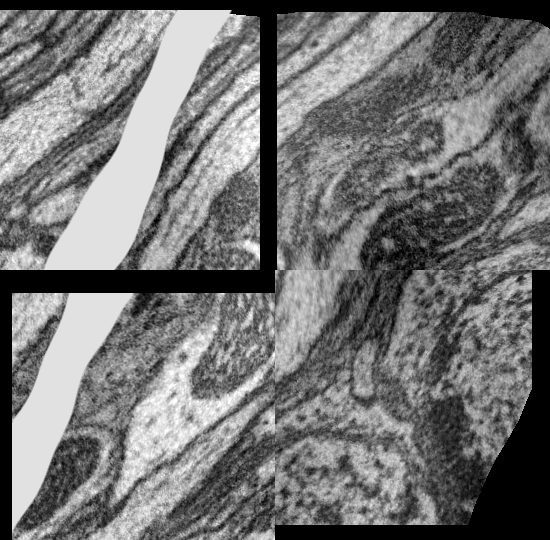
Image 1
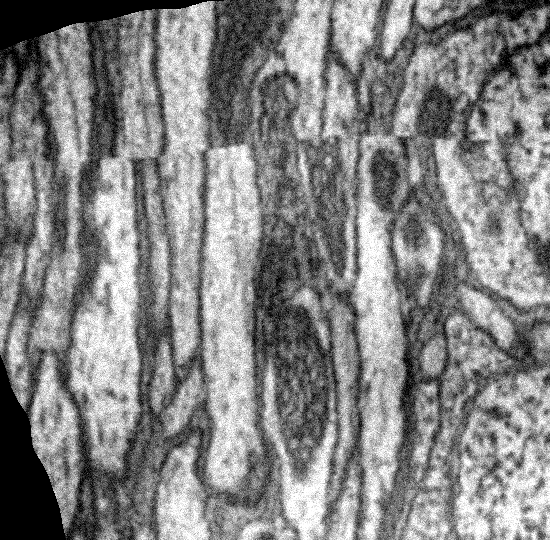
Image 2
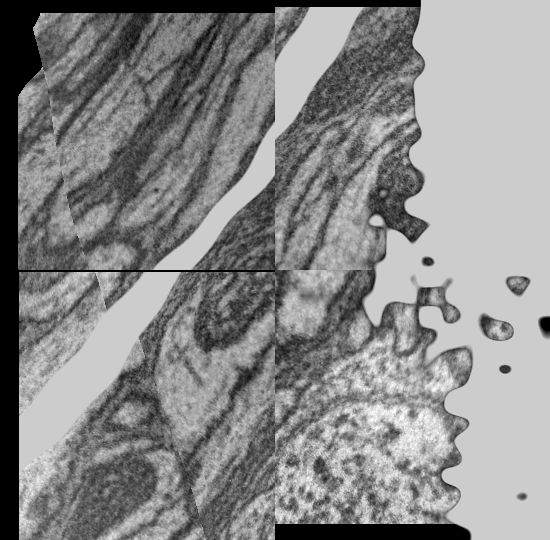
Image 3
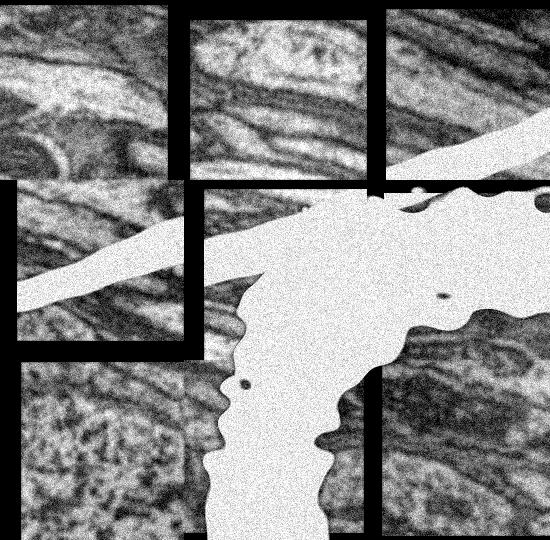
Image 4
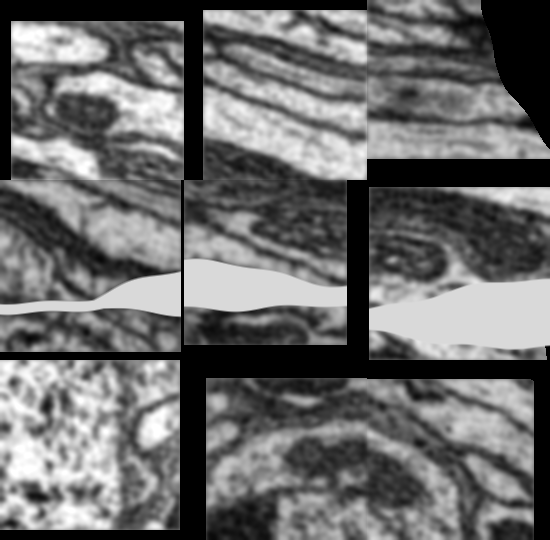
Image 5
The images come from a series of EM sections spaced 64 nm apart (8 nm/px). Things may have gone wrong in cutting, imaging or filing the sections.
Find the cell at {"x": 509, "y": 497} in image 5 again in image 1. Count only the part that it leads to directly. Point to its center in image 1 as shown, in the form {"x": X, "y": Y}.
{"x": 536, "y": 211}

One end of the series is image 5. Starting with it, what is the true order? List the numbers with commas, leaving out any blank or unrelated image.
5, 2, 4, 1, 3

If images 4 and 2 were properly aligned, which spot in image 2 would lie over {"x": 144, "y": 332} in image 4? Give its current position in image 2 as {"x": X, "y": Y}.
{"x": 404, "y": 450}

